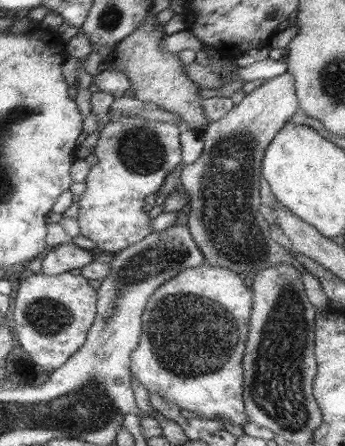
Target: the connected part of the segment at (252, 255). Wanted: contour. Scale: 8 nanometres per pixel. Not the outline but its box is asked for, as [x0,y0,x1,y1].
[180,72,302,276]

